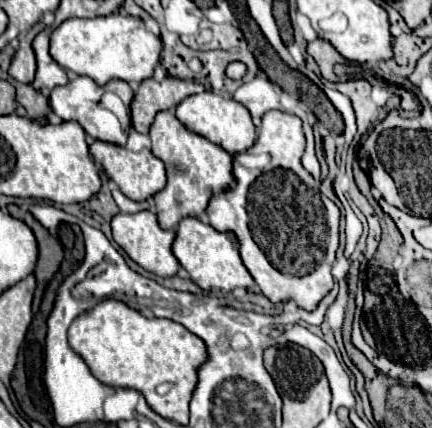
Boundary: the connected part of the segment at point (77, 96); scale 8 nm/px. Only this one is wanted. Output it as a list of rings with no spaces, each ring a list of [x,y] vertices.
[[[78,76],[76,80],[72,80],[72,82],[64,84],[64,86],[56,86],[56,88],[52,90],[52,94],[50,94],[50,108],[52,108],[52,112],[54,112],[60,120],[64,120],[64,122],[68,122],[68,120],[78,122],[78,124],[84,128],[84,132],[86,132],[88,136],[92,136],[94,140],[102,140],[102,142],[110,142],[110,144],[116,144],[116,146],[124,146],[128,134],[120,128],[118,118],[116,118],[114,114],[110,114],[108,110],[102,110],[102,108],[100,108],[100,98],[102,98],[102,94],[108,92],[108,90],[110,90],[110,92],[116,92],[116,94],[122,98],[122,102],[124,102],[126,106],[130,106],[130,102],[132,102],[132,98],[134,98],[134,90],[130,88],[128,82],[124,82],[124,80],[110,80],[106,86],[98,86],[98,84],[96,84],[94,80],[90,80],[88,76]]]

